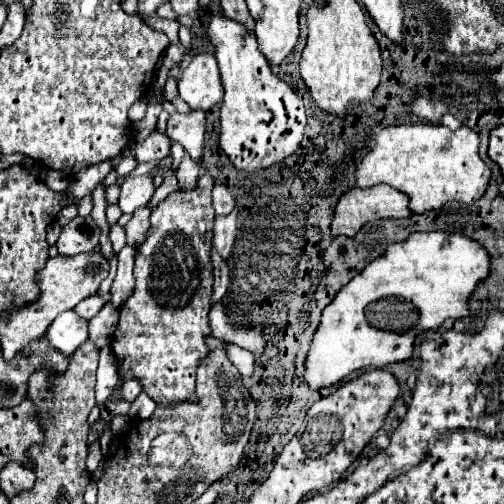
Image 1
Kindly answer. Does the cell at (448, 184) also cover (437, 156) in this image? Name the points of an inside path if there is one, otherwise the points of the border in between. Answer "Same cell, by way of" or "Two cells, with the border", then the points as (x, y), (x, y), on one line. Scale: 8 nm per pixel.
Same cell, by way of (448, 169)

